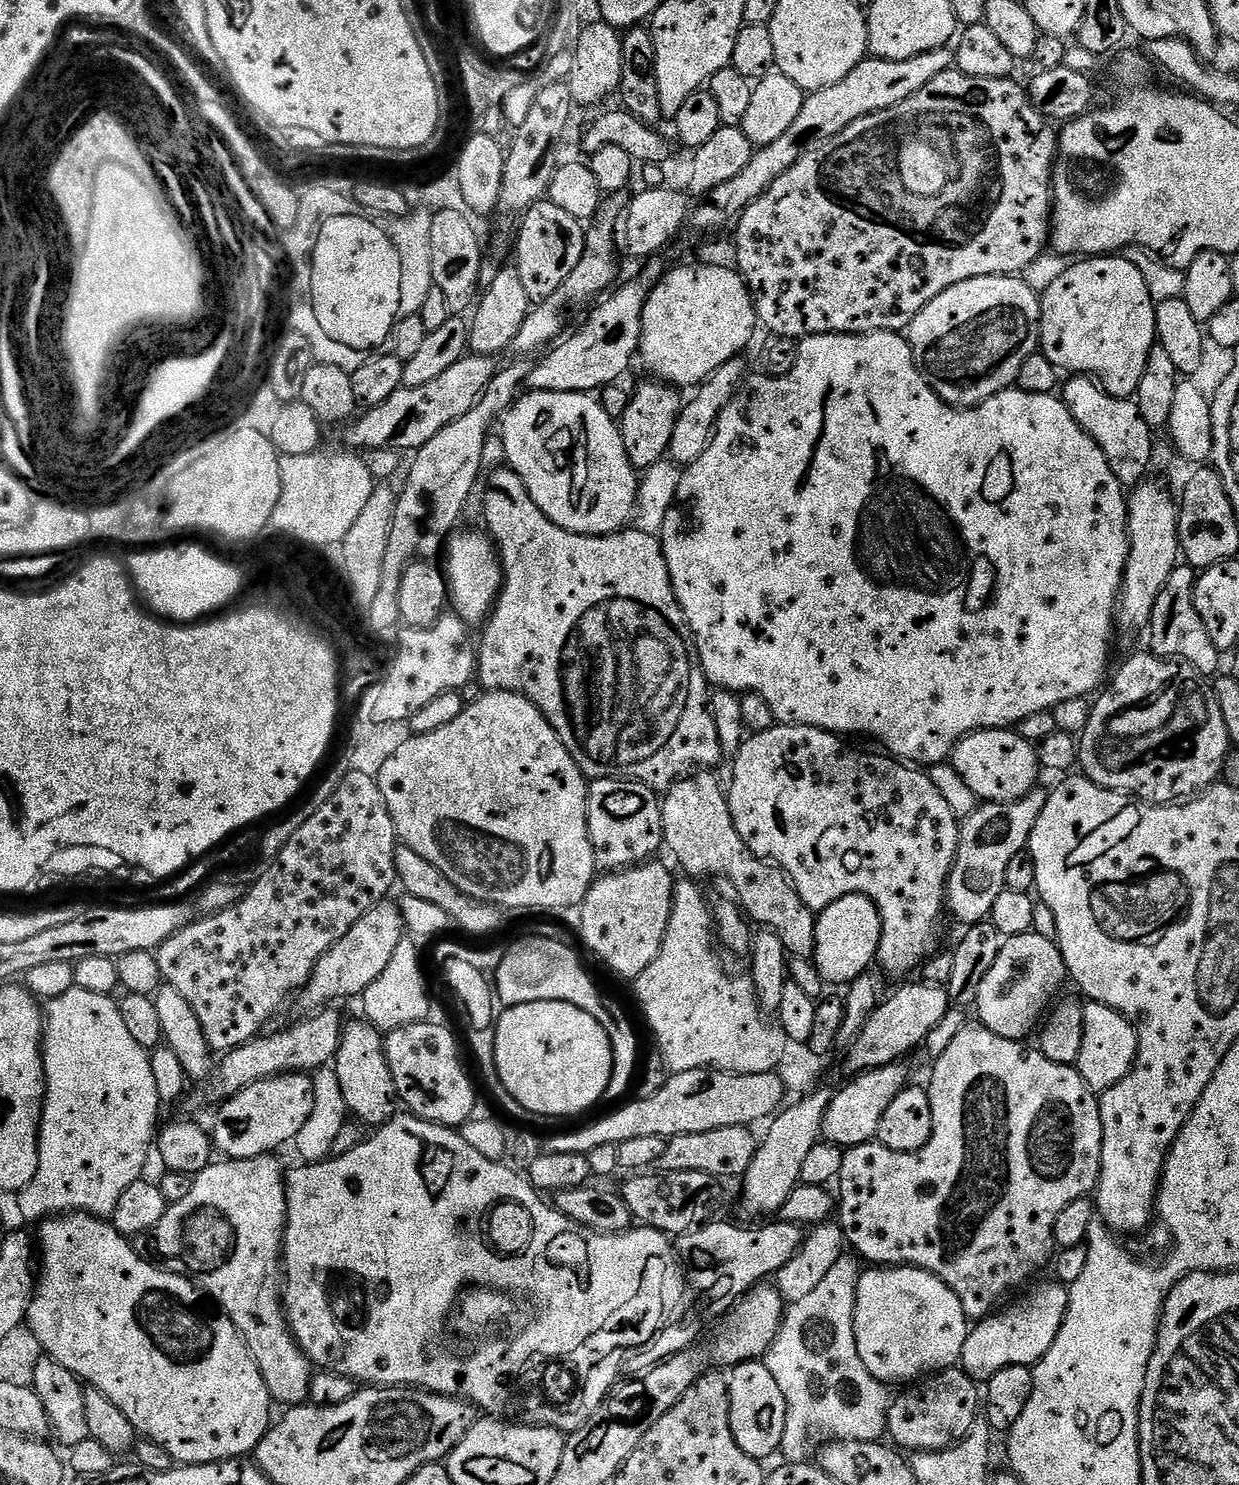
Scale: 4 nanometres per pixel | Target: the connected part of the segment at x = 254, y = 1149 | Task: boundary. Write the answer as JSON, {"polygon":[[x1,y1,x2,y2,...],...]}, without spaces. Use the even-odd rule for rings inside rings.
{"polygon":[[286,1072,246,1086,219,1105,216,1125,210,1128,213,1149,229,1160,245,1160,275,1153,283,1144,291,1145,314,1107,313,1077,302,1072]]}

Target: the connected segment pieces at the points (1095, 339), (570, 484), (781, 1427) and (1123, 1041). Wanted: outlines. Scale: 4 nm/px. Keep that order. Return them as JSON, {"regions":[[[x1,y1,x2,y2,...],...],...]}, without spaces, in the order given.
{"regions":[[[1124,254,1080,258,1040,296,1040,347,1061,373,1083,374,1095,378,1112,396,1135,397,1146,358,1156,343,1156,305,1138,267]],[[528,390,504,413,498,435,504,441,507,467,522,478,530,498,562,530,583,536,608,536,629,527,636,515,640,489,638,470,626,454,617,421,600,405,595,395,586,392,538,392]],[[747,1360,738,1364,727,1373,730,1390,730,1430,734,1434,734,1442,746,1454,761,1462,767,1456,780,1452,782,1434,786,1430,786,1398,782,1398,782,1390,770,1374,770,1370,760,1360]],[[1091,1002,1084,1004,1082,1054,1078,1054,1074,1067,1088,1088,1097,1094,1102,1094,1110,1086,1122,1082,1122,1078,1126,1078,1132,1070,1137,1050,1136,1026,1131,1020,1105,1004]]]}

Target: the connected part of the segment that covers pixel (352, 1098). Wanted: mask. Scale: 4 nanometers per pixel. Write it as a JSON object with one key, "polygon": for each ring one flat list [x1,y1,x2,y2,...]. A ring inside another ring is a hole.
{"polygon":[[367,1019,352,1020,340,1030,340,1045,336,1051,334,1069,338,1083,342,1086,349,1113,357,1116,359,1123,366,1126,387,1124,398,1112,398,1097,394,1078,390,1074,390,1066,384,1053,384,1036,380,1029,368,1023]]}

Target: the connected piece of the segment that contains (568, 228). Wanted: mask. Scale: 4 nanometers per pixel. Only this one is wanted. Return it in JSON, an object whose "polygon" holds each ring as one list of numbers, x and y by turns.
{"polygon":[[547,198,531,204,521,220,524,221,520,224,520,233,514,236,514,267,518,278,522,278,522,287,526,289,529,301,539,302,550,298,550,294,570,278,574,266,582,262,586,228]]}

